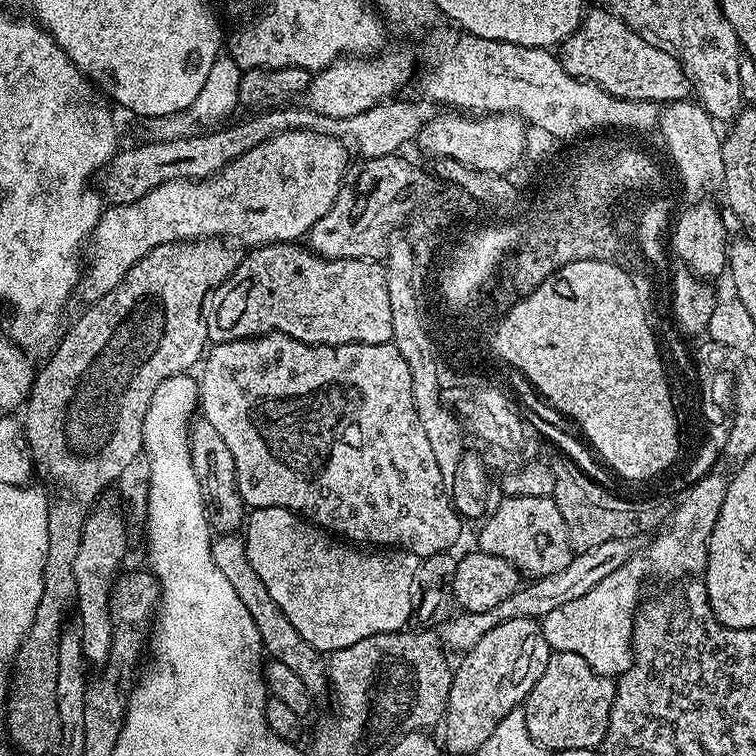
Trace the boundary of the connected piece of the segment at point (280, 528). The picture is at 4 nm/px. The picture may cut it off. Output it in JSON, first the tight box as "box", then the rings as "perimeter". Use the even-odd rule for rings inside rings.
{"box":[243,508,421,654],"perimeter":[[[285,508],[251,509],[246,516],[243,537],[250,566],[254,566],[266,590],[270,590],[270,598],[278,602],[294,630],[298,630],[298,634],[302,634],[302,638],[322,654],[349,648],[354,646],[354,642],[362,642],[362,638],[370,638],[379,632],[399,632],[407,625],[404,624],[407,620],[413,619],[414,593],[418,588],[416,575],[421,557],[412,552],[365,550],[353,546]]]}

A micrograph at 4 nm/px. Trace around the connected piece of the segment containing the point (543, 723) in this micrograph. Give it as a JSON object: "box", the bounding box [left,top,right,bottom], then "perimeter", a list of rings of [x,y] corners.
{"box":[522,651,615,750],"perimeter":[[[553,651],[542,678],[538,678],[534,690],[530,690],[524,699],[522,711],[526,730],[530,730],[530,736],[545,750],[599,749],[606,738],[615,697],[610,676],[595,672],[586,658],[578,658],[578,654],[569,652]]]}

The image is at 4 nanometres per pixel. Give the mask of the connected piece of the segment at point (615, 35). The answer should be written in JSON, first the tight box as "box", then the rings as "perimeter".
{"box":[558,11,694,106],"perimeter":[[[589,11],[578,30],[559,45],[558,59],[566,74],[589,80],[623,100],[650,100],[657,106],[673,100],[687,100],[693,95],[694,85],[673,53],[647,35],[635,32],[613,12],[595,11]]]}

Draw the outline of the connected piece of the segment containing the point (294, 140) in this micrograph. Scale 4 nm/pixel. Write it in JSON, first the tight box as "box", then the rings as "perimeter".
{"box":[82,130,350,301],"perimeter":[[[286,130],[282,134],[272,136],[258,146],[254,146],[254,150],[248,150],[246,154],[234,158],[221,172],[215,172],[213,176],[208,176],[205,180],[168,180],[162,186],[150,190],[150,194],[142,194],[142,198],[138,198],[134,202],[105,207],[104,213],[100,215],[98,226],[92,231],[90,241],[92,268],[85,267],[82,272],[82,292],[84,288],[85,301],[101,300],[107,292],[112,292],[114,286],[118,286],[118,282],[122,282],[122,278],[128,273],[130,266],[134,266],[146,254],[150,254],[150,250],[154,250],[163,244],[173,244],[179,240],[223,238],[225,241],[235,242],[237,245],[245,244],[245,249],[251,250],[281,242],[296,242],[301,238],[307,237],[308,231],[314,226],[314,222],[318,222],[318,218],[322,218],[322,214],[326,214],[326,210],[330,210],[330,206],[334,206],[334,198],[338,194],[340,183],[344,177],[344,171],[348,169],[349,163],[350,153],[348,149],[343,148],[340,141],[336,140],[333,136],[318,134],[310,130]]]}

